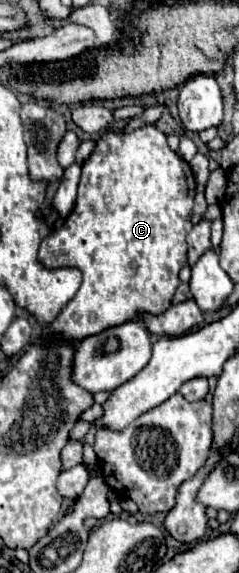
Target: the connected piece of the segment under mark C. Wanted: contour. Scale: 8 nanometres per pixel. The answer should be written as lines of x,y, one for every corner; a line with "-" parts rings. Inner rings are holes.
155,125
139,127
127,135
117,131
103,133
97,141
97,149
83,163
79,195
71,215
65,219
63,227
53,229
39,247
39,261
43,267
75,267
85,271
75,297
49,323
49,333
53,337
65,337
65,341
81,341
113,325
139,319
141,313
161,315
171,305
171,297
179,285
179,271
187,261
185,239
193,227
193,199
195,177
189,163
169,149
165,133

